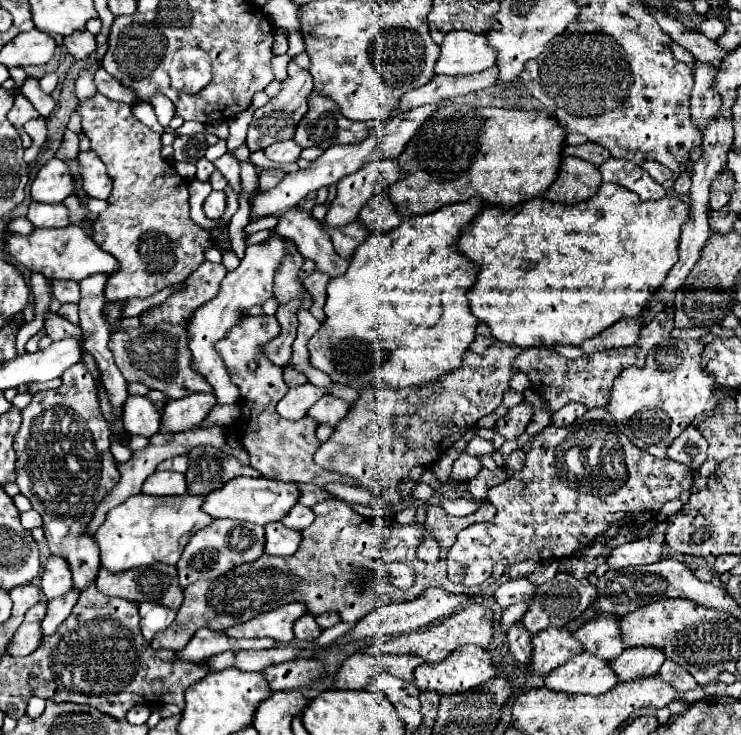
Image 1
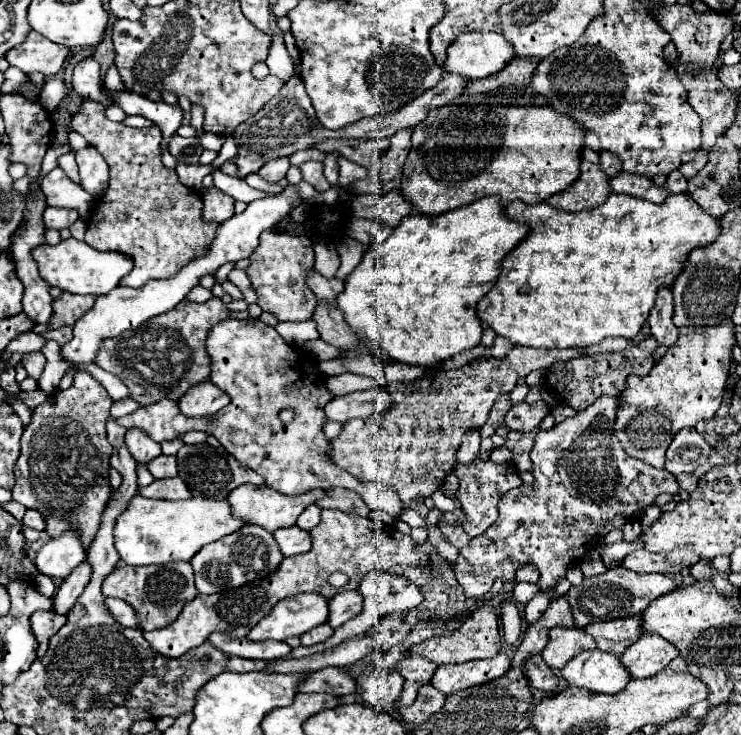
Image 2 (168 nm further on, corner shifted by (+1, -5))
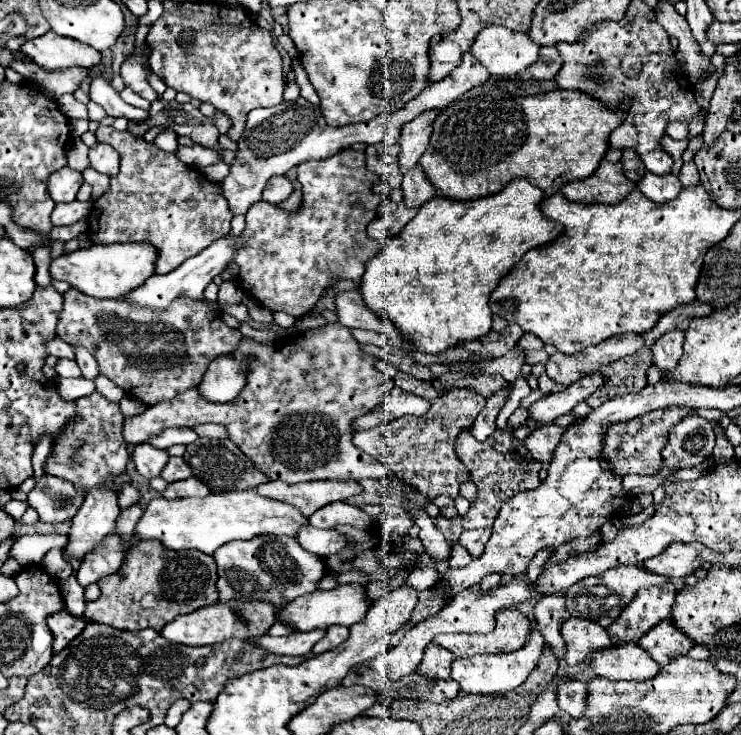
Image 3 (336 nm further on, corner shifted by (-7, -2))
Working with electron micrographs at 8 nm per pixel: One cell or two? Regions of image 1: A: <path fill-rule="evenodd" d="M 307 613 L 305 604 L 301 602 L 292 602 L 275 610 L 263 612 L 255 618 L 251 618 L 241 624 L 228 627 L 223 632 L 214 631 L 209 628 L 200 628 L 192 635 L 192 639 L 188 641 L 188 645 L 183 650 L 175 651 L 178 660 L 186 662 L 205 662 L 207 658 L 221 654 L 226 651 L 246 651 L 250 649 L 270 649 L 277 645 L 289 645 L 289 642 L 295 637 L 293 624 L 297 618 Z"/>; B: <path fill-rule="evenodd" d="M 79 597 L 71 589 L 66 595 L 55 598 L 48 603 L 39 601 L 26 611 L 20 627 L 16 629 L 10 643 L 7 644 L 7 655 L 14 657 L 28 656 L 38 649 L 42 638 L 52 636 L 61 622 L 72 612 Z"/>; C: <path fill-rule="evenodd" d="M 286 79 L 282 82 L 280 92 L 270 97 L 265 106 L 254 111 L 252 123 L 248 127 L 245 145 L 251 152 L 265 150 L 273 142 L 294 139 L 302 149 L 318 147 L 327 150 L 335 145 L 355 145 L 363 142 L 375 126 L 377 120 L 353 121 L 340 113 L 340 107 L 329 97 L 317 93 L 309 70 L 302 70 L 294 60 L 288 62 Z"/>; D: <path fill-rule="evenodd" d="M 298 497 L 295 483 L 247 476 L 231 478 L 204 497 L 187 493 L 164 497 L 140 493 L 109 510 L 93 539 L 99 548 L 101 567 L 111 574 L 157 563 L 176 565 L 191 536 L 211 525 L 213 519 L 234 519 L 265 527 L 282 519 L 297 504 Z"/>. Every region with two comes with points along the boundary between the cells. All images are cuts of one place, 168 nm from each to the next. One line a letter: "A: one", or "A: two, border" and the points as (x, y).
A: two, border (222, 633), (238, 638), (270, 637), (277, 644)
B: two, border (47, 603), (45, 614), (39, 626), (42, 637)
C: two, border (314, 88), (306, 97), (307, 108), (295, 125), (292, 132), (293, 138)
D: two, border (203, 497), (200, 506), (212, 519)

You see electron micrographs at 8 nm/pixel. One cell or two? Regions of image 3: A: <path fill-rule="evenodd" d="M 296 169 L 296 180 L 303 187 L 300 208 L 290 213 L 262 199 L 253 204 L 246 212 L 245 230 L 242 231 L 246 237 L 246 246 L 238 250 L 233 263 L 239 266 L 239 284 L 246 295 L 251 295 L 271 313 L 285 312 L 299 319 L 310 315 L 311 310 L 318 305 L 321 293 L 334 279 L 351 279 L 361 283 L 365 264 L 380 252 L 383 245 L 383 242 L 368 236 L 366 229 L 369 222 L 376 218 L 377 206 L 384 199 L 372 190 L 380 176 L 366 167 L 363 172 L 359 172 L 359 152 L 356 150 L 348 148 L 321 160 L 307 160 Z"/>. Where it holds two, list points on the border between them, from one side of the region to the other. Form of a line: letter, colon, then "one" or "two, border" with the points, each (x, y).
A: one

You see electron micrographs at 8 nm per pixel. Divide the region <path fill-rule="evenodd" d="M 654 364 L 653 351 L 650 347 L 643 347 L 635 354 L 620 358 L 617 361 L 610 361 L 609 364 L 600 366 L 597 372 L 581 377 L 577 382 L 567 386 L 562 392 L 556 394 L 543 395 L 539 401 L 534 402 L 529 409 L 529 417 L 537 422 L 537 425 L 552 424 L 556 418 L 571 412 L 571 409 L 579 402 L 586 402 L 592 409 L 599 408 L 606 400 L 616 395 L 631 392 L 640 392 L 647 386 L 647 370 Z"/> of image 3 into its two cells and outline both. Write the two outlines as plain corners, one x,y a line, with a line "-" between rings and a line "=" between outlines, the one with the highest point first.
643,347
631,356
600,366
597,372
604,376
604,384
590,393
584,402
595,409
616,395
640,392
648,385
647,370
653,364
653,351
=
598,372
581,377
562,392
543,395
539,401
529,407
528,418
537,422
537,425
552,424
556,418
571,412
575,405
584,401
602,384
604,384
604,376

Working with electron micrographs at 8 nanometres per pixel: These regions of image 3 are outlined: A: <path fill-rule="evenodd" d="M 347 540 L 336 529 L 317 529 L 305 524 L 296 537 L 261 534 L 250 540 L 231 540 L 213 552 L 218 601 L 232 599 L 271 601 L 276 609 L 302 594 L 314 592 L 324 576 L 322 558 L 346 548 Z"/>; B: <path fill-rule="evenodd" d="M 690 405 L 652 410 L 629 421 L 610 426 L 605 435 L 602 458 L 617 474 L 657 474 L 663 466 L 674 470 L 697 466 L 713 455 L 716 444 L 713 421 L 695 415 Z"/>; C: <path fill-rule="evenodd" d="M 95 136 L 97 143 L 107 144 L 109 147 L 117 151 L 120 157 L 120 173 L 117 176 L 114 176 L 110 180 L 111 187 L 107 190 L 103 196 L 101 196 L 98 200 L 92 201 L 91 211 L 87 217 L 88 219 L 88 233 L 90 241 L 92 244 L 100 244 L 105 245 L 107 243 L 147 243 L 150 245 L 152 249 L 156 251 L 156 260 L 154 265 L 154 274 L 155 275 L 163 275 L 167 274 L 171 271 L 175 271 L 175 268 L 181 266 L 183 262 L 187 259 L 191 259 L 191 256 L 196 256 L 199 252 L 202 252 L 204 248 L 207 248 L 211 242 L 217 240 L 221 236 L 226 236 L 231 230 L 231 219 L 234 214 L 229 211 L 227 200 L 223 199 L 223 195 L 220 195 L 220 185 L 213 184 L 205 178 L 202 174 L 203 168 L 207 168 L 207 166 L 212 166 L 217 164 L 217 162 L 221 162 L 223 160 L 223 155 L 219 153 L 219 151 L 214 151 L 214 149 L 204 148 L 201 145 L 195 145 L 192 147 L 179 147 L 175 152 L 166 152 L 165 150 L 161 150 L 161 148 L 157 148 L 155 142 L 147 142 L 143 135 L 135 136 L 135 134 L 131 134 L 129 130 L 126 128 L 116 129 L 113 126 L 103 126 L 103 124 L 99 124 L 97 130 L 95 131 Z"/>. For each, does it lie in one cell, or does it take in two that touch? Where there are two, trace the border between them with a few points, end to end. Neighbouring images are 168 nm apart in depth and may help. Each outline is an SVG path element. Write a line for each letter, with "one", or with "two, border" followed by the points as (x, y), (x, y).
A: two, border (296, 537), (295, 539), (305, 549), (321, 558)
B: two, border (694, 415), (686, 415), (668, 432), (668, 440), (661, 450), (664, 465)
C: two, border (176, 153), (180, 160), (200, 171)

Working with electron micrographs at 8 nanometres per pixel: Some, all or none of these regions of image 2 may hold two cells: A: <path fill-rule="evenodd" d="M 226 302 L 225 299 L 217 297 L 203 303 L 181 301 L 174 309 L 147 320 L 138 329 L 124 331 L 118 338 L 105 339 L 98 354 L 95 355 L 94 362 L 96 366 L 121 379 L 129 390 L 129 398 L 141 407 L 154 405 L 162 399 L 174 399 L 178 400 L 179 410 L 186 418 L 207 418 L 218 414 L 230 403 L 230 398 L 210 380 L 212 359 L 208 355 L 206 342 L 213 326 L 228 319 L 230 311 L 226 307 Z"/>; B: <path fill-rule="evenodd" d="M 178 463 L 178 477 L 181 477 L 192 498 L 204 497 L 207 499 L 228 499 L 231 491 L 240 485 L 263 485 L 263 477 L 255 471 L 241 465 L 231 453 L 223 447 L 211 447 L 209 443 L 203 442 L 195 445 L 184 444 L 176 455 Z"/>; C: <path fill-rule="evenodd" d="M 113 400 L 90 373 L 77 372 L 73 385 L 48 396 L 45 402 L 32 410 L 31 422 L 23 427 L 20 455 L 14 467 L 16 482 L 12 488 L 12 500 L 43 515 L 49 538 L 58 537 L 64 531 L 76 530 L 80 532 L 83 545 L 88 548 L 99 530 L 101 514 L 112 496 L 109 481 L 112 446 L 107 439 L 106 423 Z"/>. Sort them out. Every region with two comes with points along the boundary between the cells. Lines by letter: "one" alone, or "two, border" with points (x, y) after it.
A: two, border (209, 378), (200, 380), (192, 385), (178, 400)
B: one
C: one

